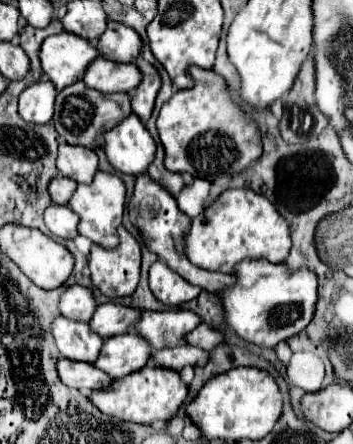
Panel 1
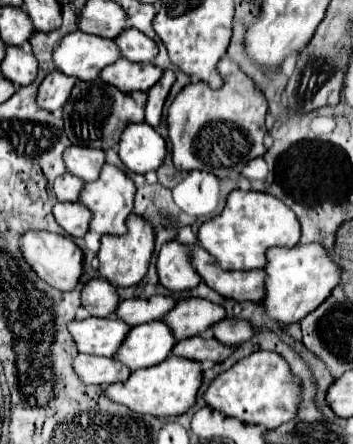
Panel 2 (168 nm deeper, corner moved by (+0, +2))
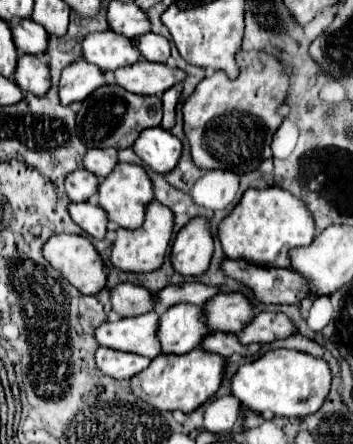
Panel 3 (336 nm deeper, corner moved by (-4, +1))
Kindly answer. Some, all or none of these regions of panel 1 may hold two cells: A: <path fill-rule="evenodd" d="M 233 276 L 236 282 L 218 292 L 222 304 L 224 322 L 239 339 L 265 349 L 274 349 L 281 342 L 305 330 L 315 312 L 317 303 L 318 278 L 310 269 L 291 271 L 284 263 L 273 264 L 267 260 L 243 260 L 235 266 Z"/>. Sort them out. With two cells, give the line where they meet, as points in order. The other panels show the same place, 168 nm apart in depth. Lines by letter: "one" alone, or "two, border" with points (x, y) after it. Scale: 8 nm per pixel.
A: one

